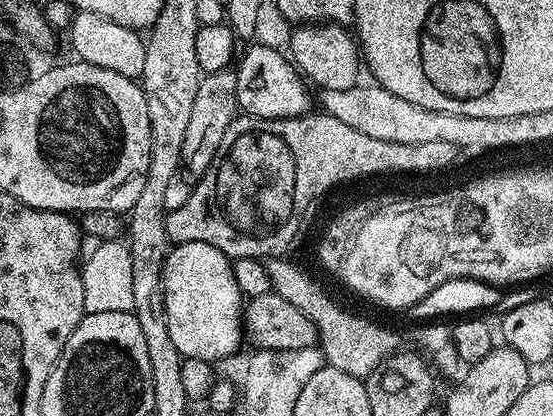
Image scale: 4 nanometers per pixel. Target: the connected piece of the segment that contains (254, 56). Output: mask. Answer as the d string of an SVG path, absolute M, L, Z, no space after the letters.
M258 44L249 47L241 63L239 58L235 66L238 107L255 118L299 118L306 113L310 109L309 98L305 95L306 83L290 59L282 51L269 47Z

